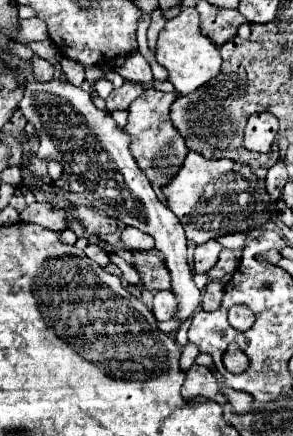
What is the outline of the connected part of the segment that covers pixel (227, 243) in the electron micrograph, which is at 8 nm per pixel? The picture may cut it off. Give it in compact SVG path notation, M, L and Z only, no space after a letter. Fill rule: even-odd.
M228 234L228 236L222 236L218 238L218 242L224 246L224 248L230 248L230 250L236 250L236 248L244 248L244 234Z

